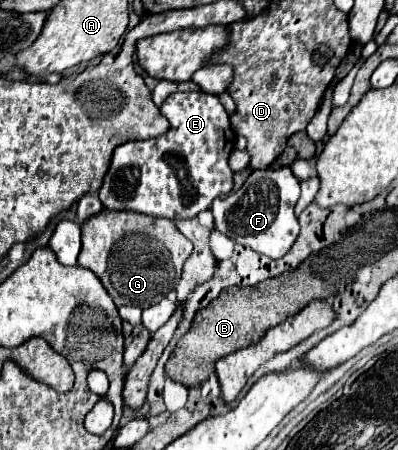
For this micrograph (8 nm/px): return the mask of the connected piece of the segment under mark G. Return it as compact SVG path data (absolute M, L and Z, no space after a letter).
M103 209L101 213L91 215L81 225L81 239L83 239L83 247L79 253L79 265L85 269L91 269L101 279L103 287L107 289L107 293L111 295L117 307L133 305L139 309L147 309L153 303L159 303L179 283L181 267L193 251L193 243L185 235L181 235L177 225L171 223L169 219L149 217L143 213L131 213L131 211Z

